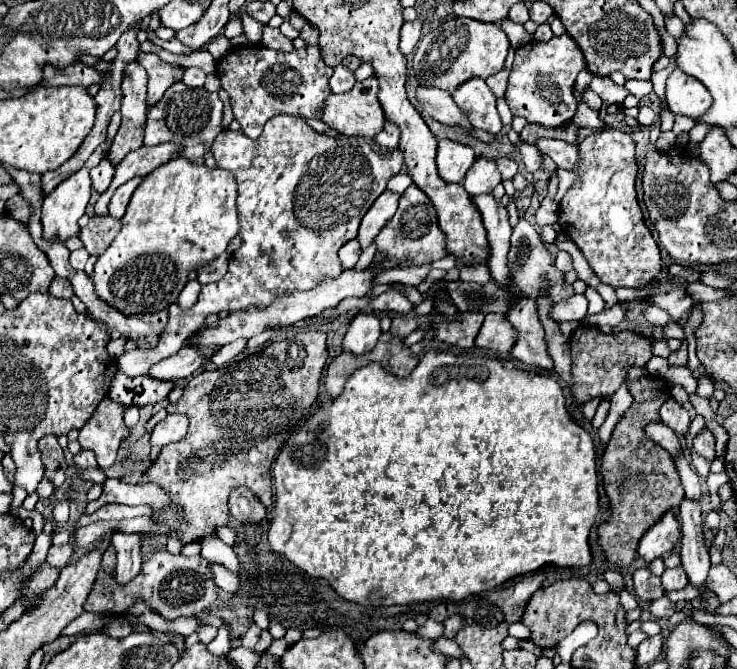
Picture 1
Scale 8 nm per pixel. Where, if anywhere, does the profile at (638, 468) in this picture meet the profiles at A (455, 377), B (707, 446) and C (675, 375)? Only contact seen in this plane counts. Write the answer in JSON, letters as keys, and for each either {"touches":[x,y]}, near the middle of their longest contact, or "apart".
{"A":{"touches":[598,476]},"B":"apart","C":{"touches":[667,382]}}

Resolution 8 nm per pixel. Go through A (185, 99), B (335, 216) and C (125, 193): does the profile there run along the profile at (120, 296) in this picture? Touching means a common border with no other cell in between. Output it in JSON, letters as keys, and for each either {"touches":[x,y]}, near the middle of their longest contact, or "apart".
{"A":{"touches":[190,160]},"B":{"touches":[236,194]},"C":{"touches":[130,198]}}

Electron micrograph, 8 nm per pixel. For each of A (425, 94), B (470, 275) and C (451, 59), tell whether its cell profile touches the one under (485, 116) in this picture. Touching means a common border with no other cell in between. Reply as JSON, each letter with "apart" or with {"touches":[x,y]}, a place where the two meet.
{"A":{"touches":[463,110]},"B":"apart","C":{"touches":[468,80]}}

